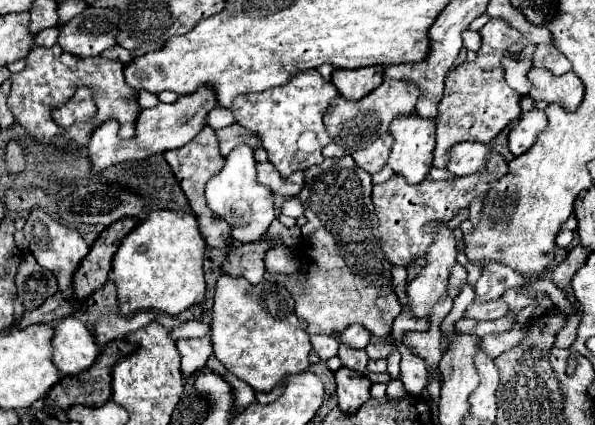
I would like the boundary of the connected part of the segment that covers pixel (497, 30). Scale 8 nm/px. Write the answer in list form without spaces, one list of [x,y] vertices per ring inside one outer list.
[[[490,19],[482,31],[482,47],[476,53],[472,63],[464,63],[454,67],[446,77],[444,97],[438,105],[438,129],[436,129],[436,149],[434,149],[434,167],[446,167],[446,153],[452,145],[460,141],[474,141],[474,143],[490,143],[508,123],[522,115],[520,109],[520,95],[504,83],[504,69],[502,69],[502,55],[506,55],[508,47],[518,41],[522,35],[512,29],[502,19]]]

